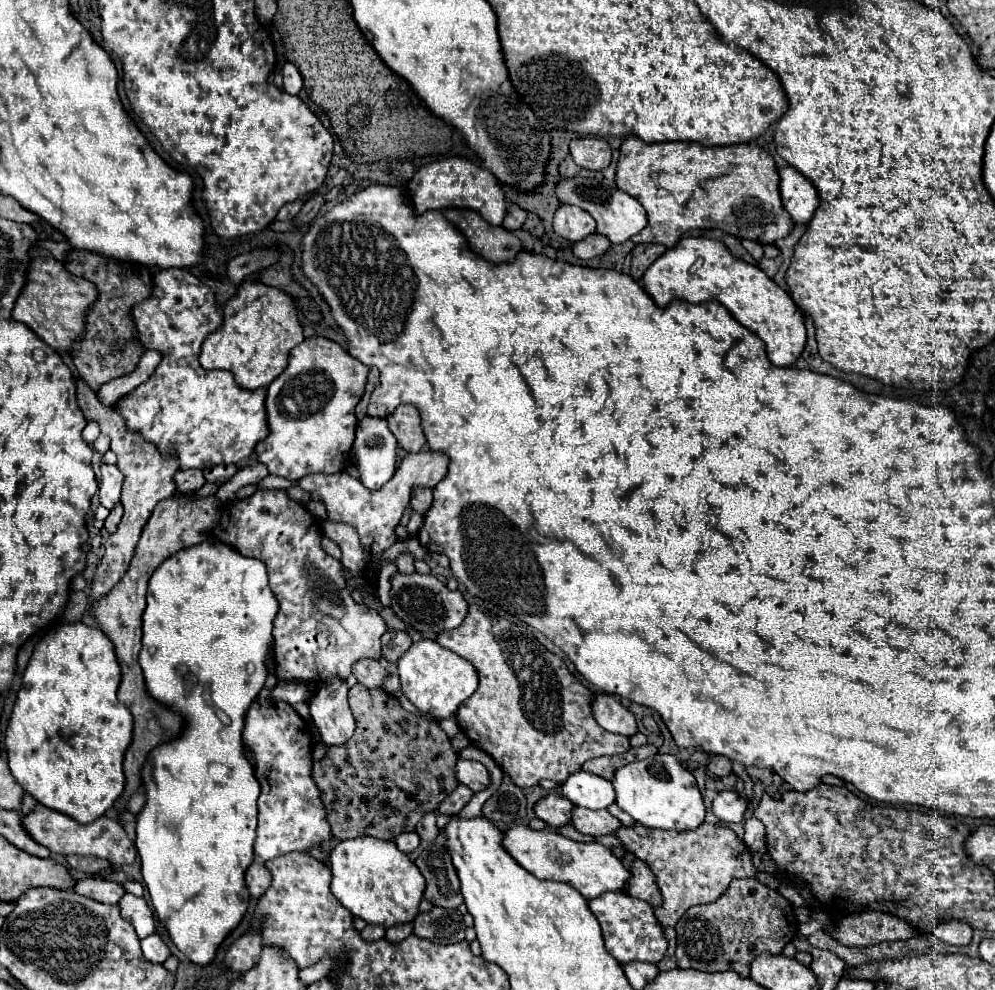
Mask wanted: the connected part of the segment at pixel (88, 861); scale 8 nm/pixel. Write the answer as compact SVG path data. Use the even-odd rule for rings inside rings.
M69 855L65 857L69 867L81 871L81 873L87 873L87 875L93 875L105 867L109 867L109 861L105 859L99 859L99 857L79 857L79 855Z

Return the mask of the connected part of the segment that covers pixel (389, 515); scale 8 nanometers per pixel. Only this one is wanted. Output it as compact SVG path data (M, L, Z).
M427 449L421 453L407 453L403 457L401 465L397 467L395 475L391 477L391 481L387 485L383 485L383 489L377 489L377 491L365 489L359 479L347 475L345 471L333 473L333 475L307 475L307 477L299 479L299 487L309 493L317 493L321 497L331 521L341 521L341 523L353 525L359 533L359 539L361 539L361 545L365 551L365 561L375 563L379 559L379 555L397 541L395 527L401 521L405 507L409 505L411 489L415 485L425 485L425 487L433 489L445 477L447 465L449 465L449 457L445 453L439 453L439 451L431 453Z

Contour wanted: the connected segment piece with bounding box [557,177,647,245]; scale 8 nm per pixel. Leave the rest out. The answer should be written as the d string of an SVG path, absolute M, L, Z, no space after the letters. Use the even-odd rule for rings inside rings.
M561 177L559 185L557 185L557 197L561 199L561 203L577 205L583 211L587 211L597 221L597 233L605 235L609 239L609 243L613 243L613 245L631 239L635 233L639 233L647 225L647 215L637 199L619 191L617 187L607 187L595 179L577 181L577 179Z

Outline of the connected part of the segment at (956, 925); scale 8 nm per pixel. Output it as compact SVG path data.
M943 921L943 923L939 923L939 927L937 927L935 933L937 933L937 937L943 943L963 947L963 945L971 943L973 929L967 923L963 923L963 921Z

